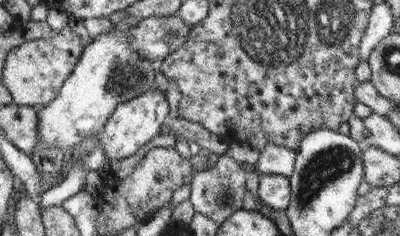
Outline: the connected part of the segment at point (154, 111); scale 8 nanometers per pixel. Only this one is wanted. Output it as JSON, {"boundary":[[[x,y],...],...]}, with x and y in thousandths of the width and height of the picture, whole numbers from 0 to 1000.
{"boundary":[[[385,360],[335,419],[300,436],[250,564],[248,619],[265,648],[270,691],[338,657],[358,614],[368,614],[383,581],[393,581],[403,534],[420,517],[423,470],[428,462],[413,398],[398,390]]]}

